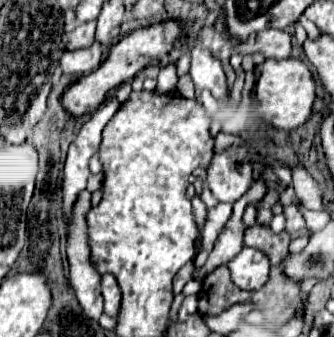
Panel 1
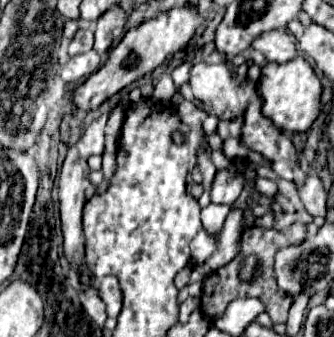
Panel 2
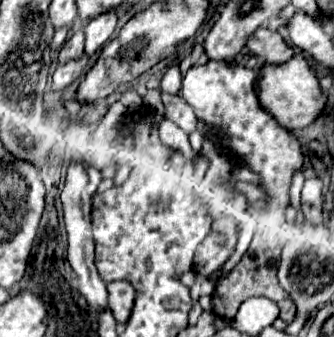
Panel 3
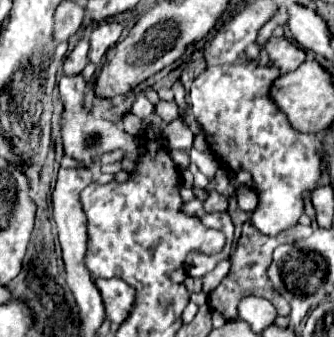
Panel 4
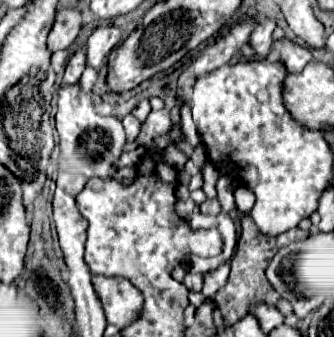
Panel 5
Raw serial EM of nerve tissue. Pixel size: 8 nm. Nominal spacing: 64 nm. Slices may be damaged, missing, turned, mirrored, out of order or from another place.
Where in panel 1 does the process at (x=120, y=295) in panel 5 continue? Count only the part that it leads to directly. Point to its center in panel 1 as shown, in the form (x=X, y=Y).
(x=111, y=290)

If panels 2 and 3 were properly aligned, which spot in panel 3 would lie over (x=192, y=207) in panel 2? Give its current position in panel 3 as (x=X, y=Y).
(x=200, y=206)

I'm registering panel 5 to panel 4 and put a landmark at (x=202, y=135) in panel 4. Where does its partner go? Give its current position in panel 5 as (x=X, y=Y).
(x=202, y=135)

